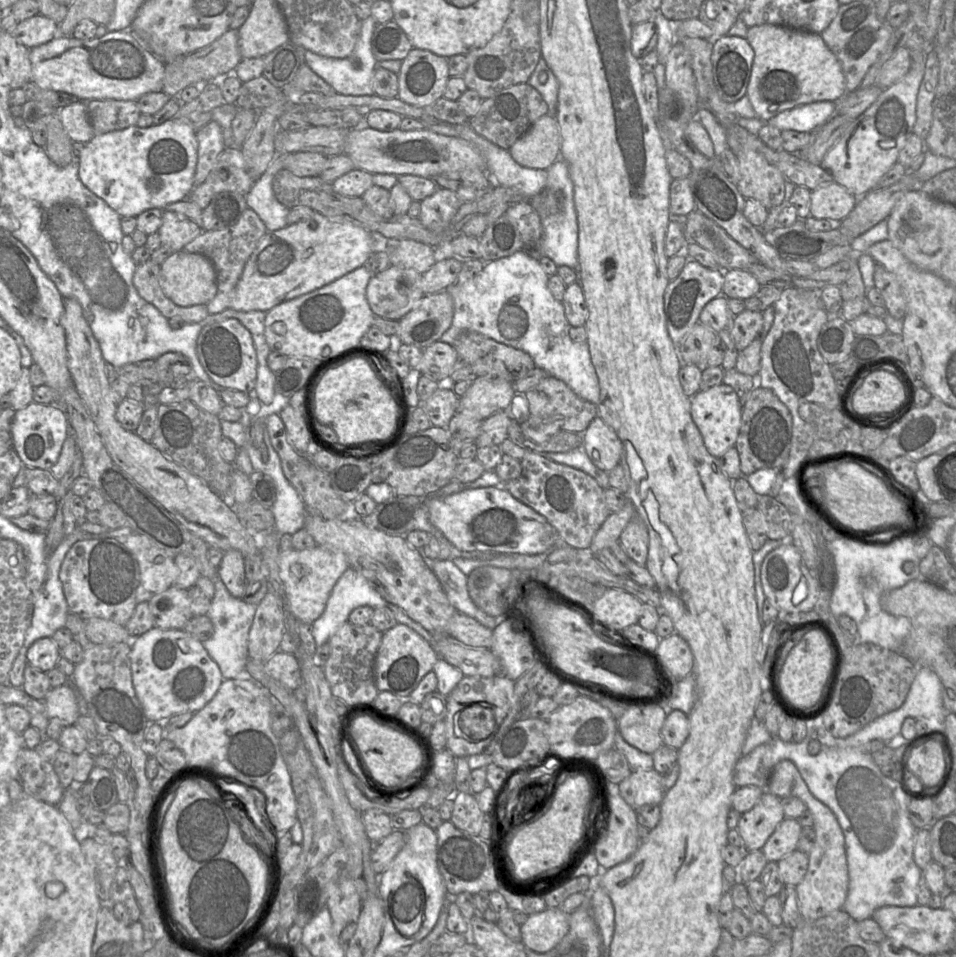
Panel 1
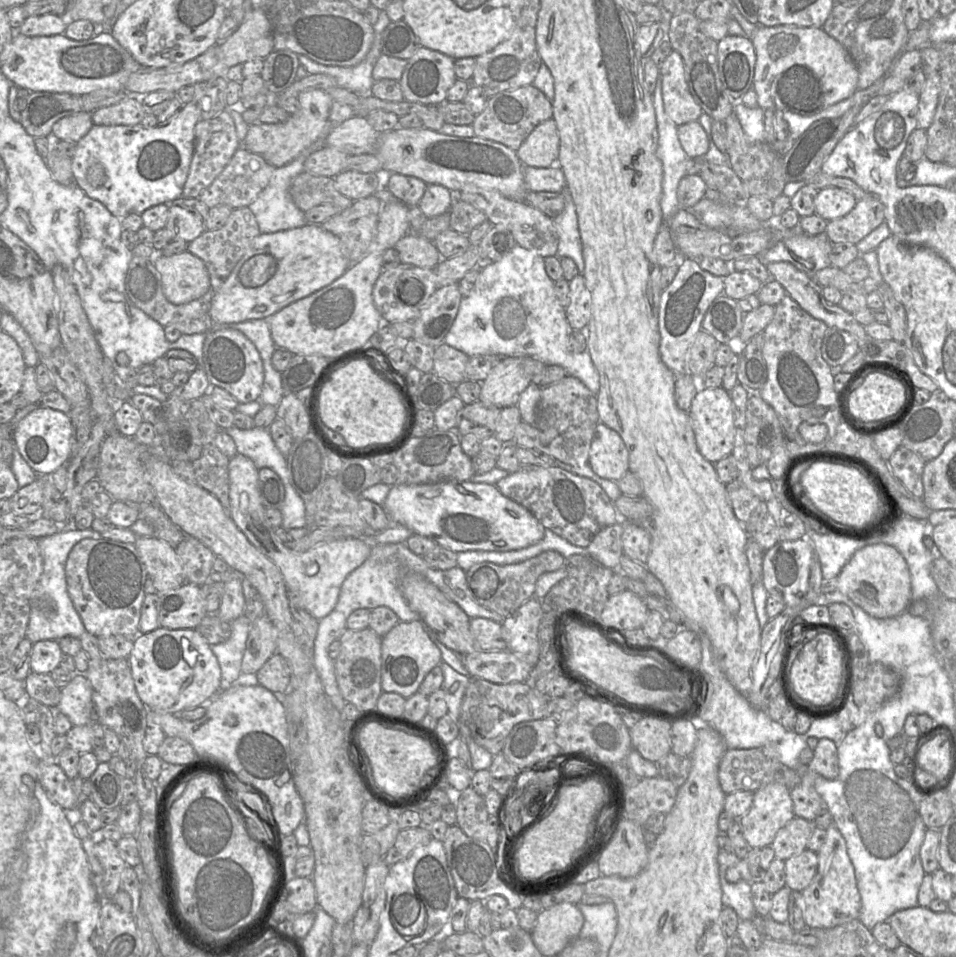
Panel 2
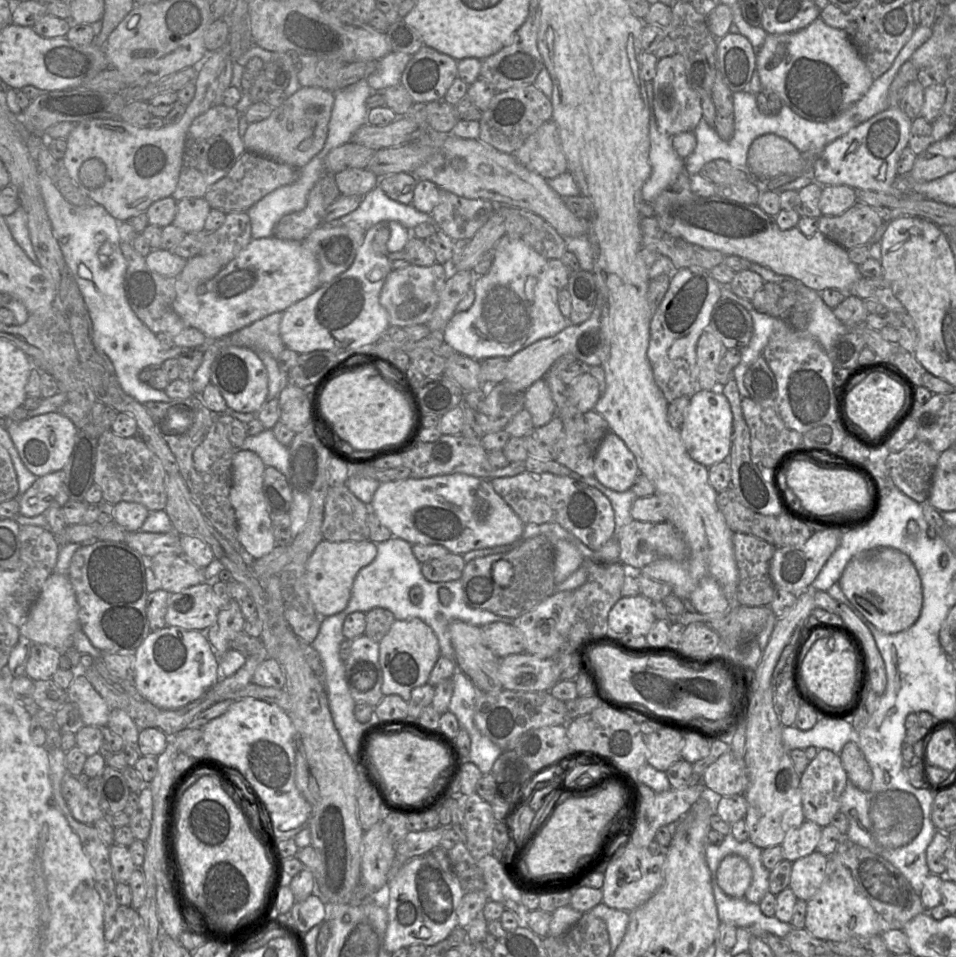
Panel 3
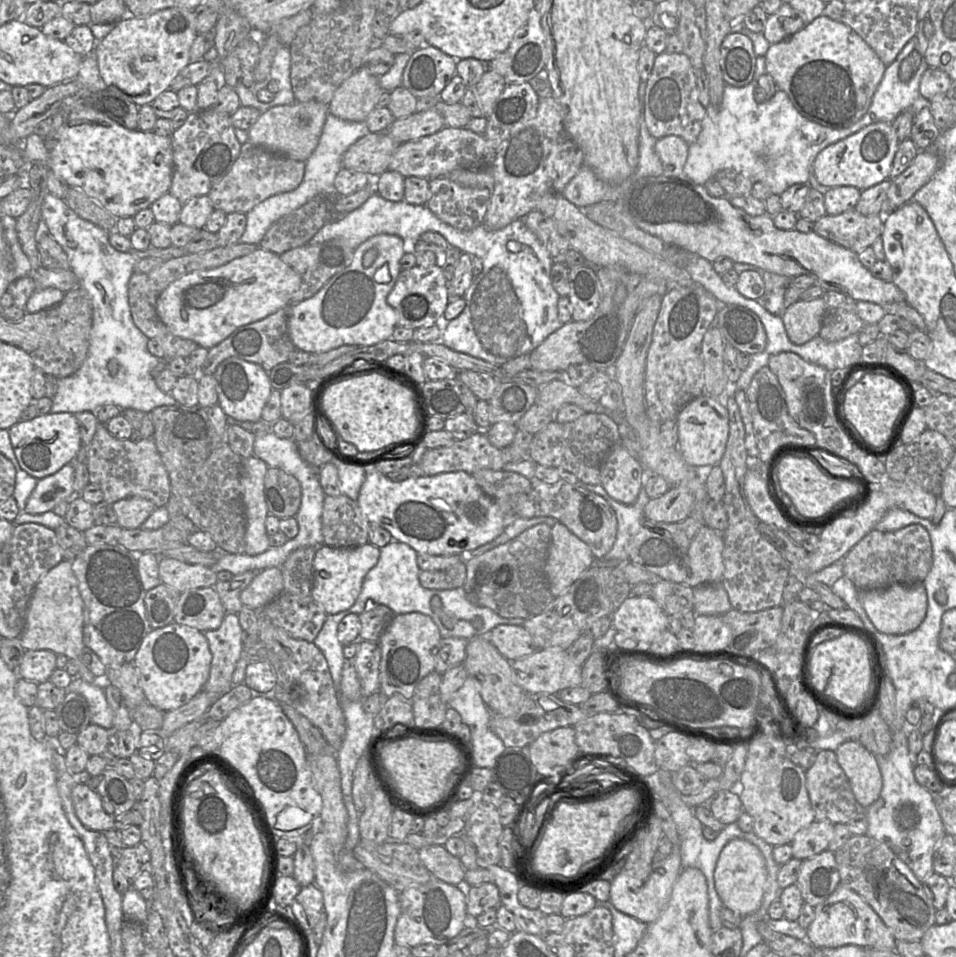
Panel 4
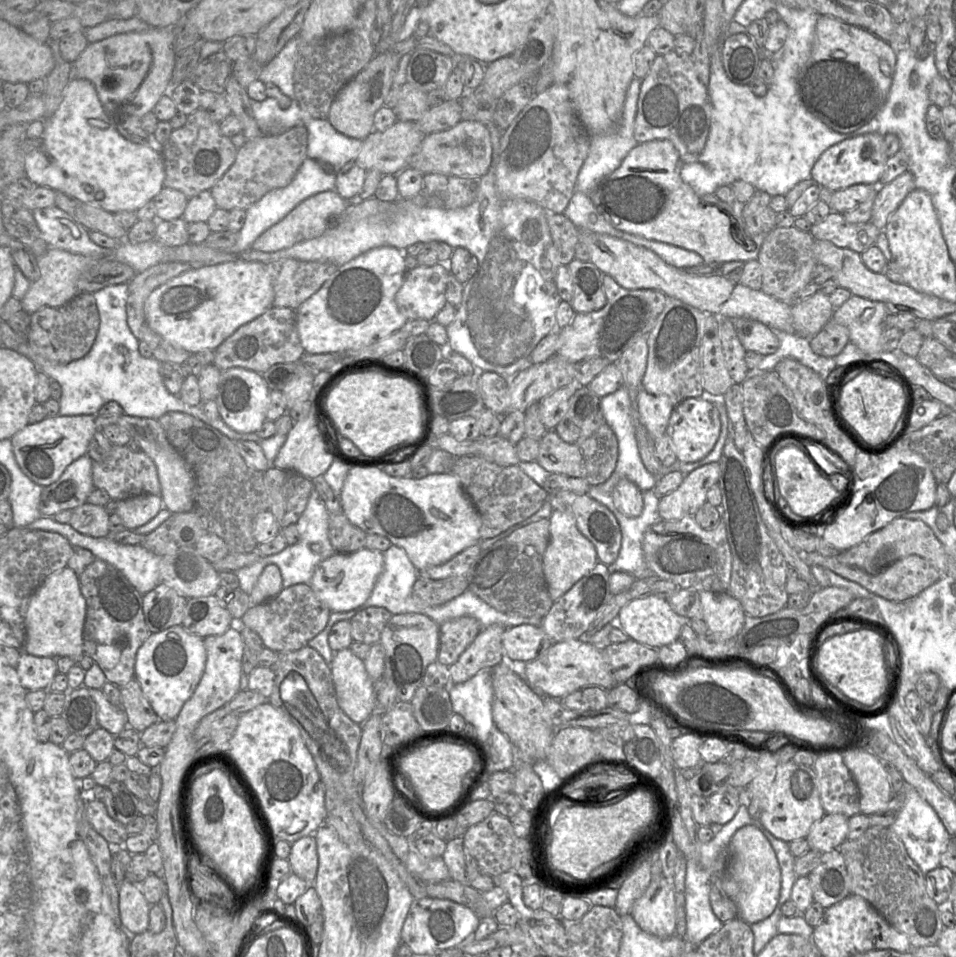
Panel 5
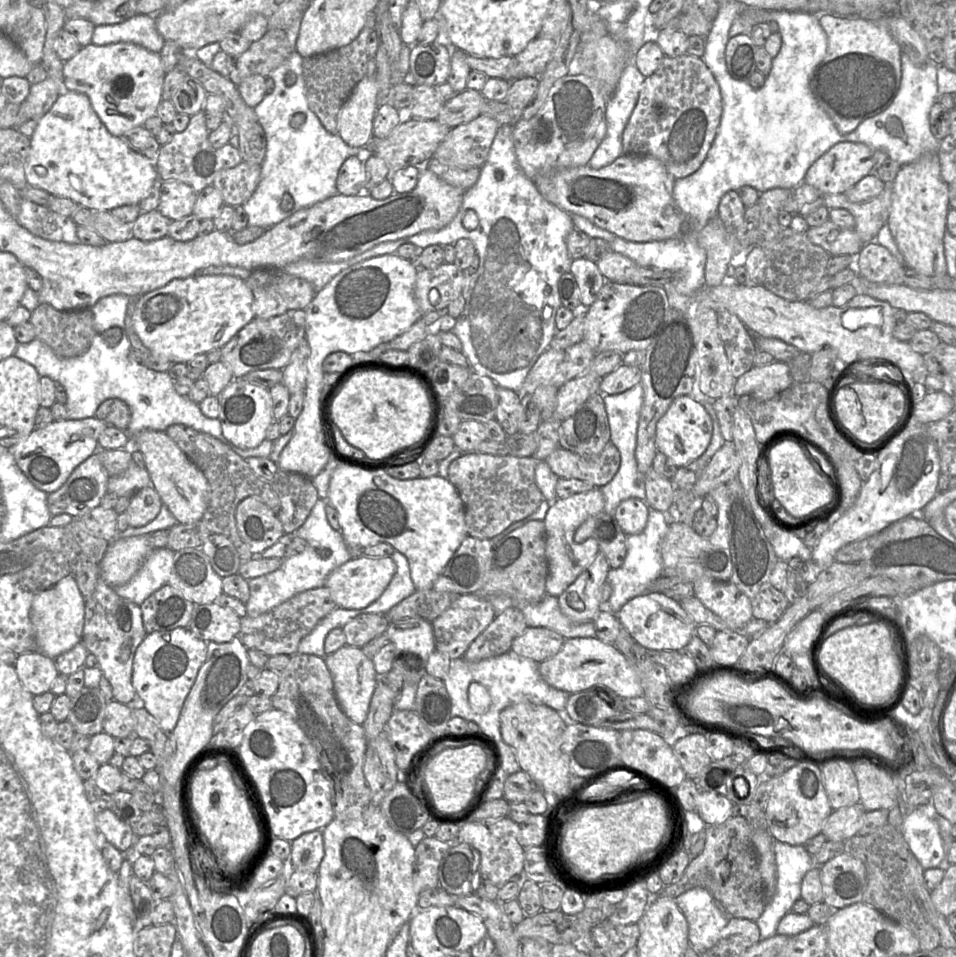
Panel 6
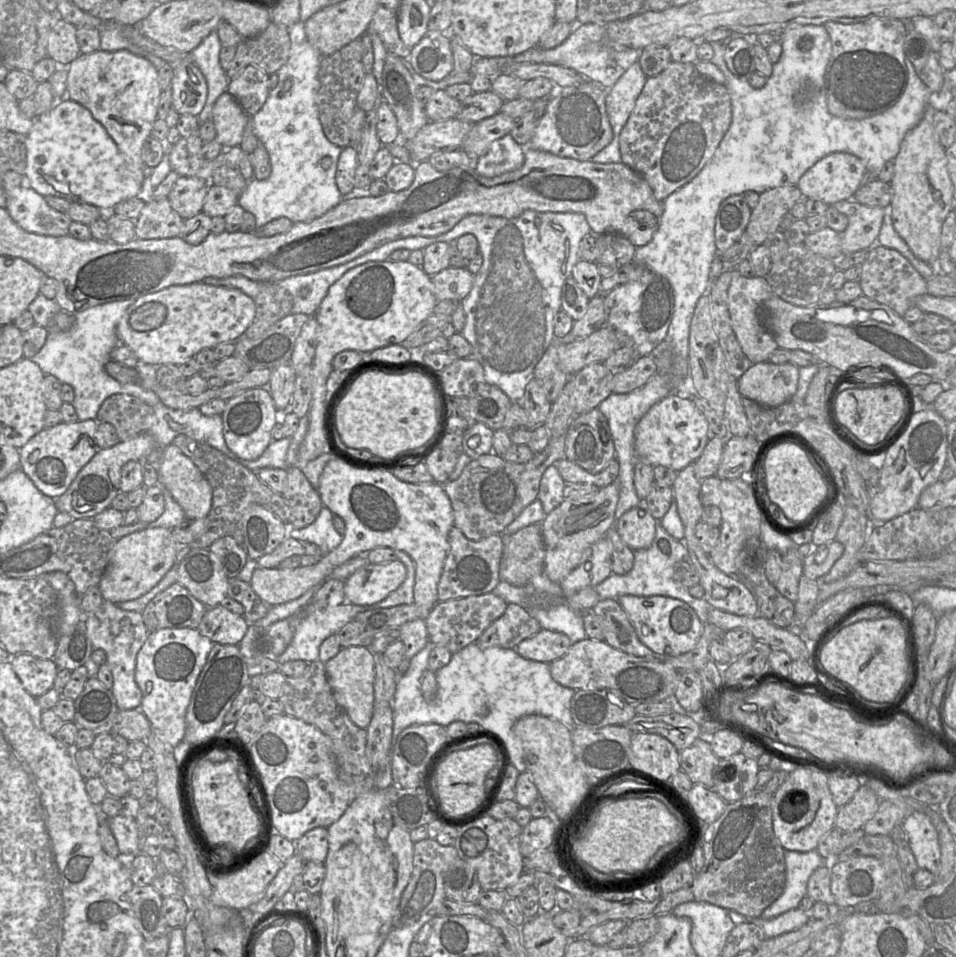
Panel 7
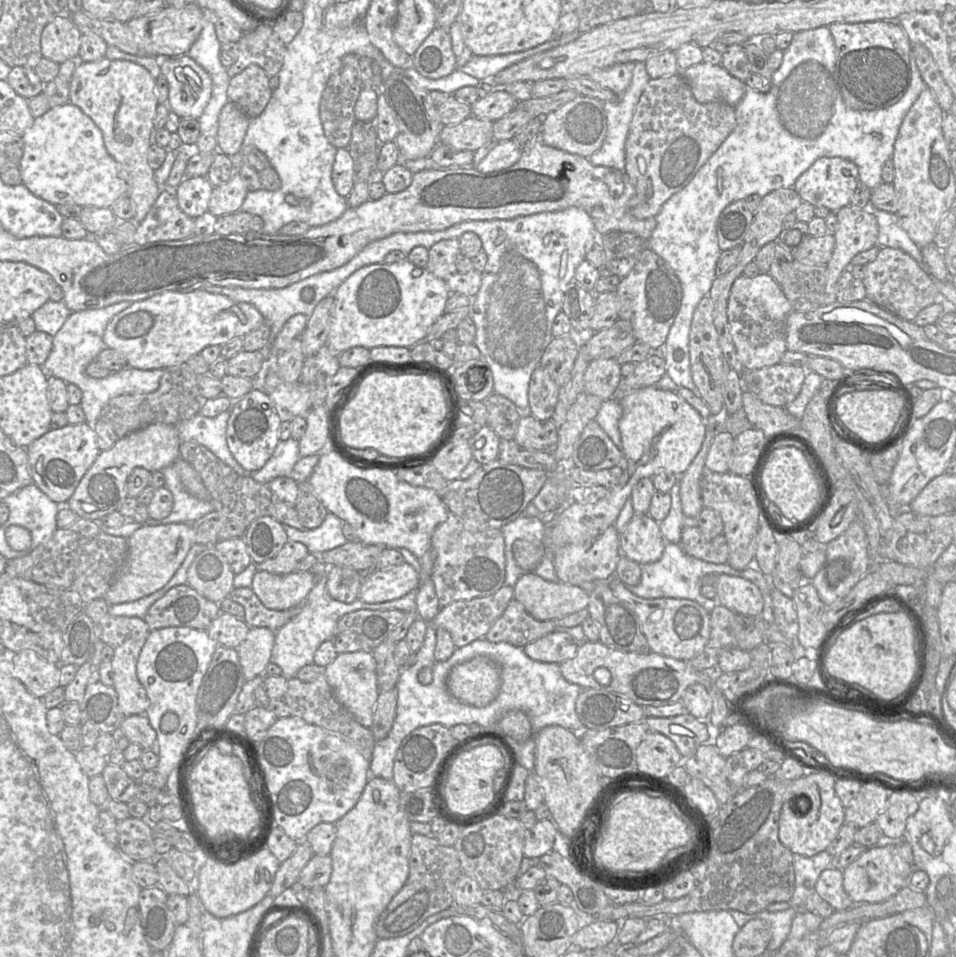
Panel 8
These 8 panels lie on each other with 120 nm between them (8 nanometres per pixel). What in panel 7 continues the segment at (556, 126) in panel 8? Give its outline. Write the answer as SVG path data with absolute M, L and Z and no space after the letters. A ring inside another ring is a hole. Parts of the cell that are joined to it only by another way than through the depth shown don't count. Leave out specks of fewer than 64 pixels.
M590 80L556 89L548 97L546 111L527 148L579 161L591 160L611 142L613 137L606 112L607 92L608 89Z

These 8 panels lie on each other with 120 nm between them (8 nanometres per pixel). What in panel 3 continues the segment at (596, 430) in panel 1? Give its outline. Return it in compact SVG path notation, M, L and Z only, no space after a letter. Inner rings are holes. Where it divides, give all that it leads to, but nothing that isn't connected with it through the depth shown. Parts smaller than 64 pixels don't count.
M610 431L601 441L594 459L594 476L605 487L624 492L630 490L640 473L635 456L623 440Z

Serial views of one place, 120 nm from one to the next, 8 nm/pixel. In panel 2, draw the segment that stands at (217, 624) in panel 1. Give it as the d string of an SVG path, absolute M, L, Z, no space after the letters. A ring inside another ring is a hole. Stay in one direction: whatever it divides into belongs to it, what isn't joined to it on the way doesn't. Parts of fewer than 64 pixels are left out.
M241 615L230 622L231 635L223 643L211 645L216 656L224 685L231 685L240 676L242 659L246 649L251 622L245 615Z

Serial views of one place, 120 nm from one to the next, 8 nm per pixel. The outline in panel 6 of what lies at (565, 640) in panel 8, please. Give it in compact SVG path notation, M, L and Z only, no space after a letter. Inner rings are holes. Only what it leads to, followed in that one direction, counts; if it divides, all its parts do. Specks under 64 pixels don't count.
M527 627L511 644L511 651L540 663L551 658L562 648L565 639L545 627Z

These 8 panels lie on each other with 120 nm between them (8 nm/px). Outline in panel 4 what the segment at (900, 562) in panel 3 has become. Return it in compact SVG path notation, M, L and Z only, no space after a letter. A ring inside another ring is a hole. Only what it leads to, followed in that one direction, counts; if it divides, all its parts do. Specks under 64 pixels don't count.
M893 584L878 590L860 590L860 601L875 628L888 635L903 635L917 629L927 612L927 593L923 584Z

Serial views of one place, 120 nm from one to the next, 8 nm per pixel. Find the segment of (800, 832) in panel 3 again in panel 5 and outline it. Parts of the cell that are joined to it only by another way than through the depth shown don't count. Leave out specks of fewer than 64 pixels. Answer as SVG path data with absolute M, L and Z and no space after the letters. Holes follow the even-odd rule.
M825 814L814 823L806 839L811 850L829 852L837 849L847 838L848 818L843 814Z

